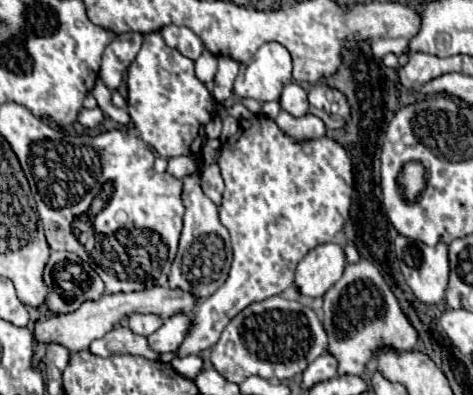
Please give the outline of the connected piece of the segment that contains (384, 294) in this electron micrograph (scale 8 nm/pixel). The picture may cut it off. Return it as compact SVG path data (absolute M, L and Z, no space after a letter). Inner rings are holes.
M361 259L359 263L347 263L343 277L323 295L323 309L321 309L321 323L325 327L325 333L329 337L329 353L337 359L339 375L363 375L365 367L371 359L377 357L377 353L385 347L393 351L411 351L417 343L415 329L411 327L409 319L403 315L395 295L387 287L385 279L377 271L373 263L367 263Z

